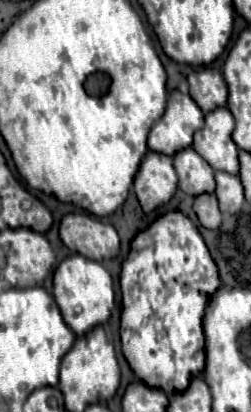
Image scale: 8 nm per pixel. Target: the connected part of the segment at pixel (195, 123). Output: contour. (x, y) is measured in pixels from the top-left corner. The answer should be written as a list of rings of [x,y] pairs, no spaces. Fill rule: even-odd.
[[[173,91],[163,117],[153,123],[149,131],[147,145],[151,151],[173,157],[177,151],[193,145],[193,133],[199,131],[203,123],[205,115],[197,103],[189,95]]]

